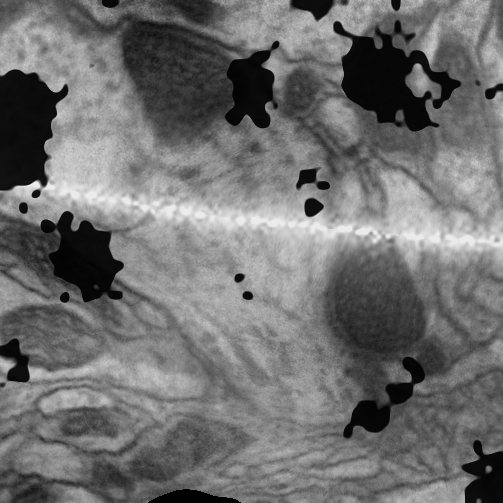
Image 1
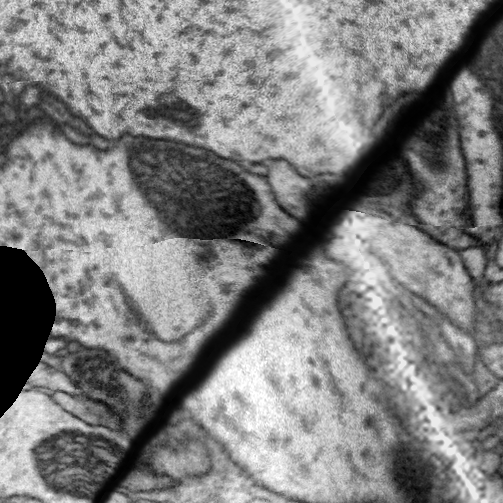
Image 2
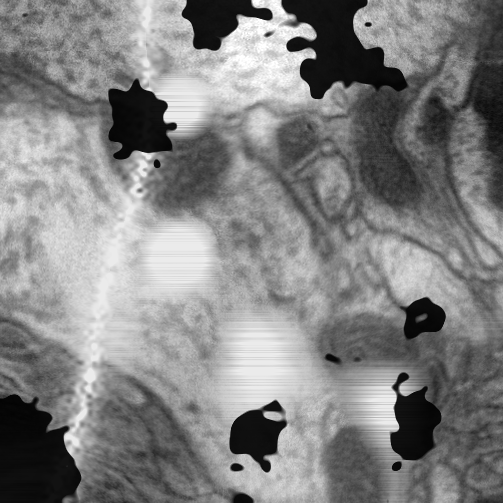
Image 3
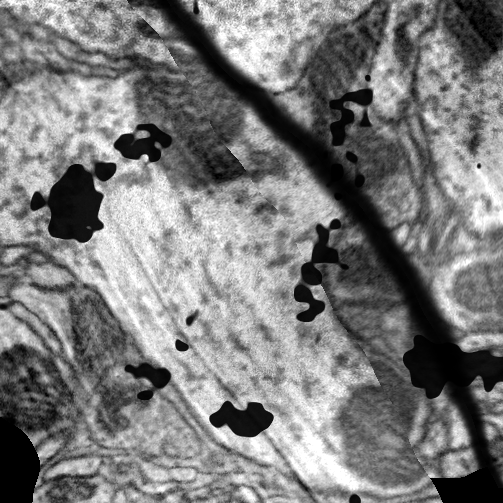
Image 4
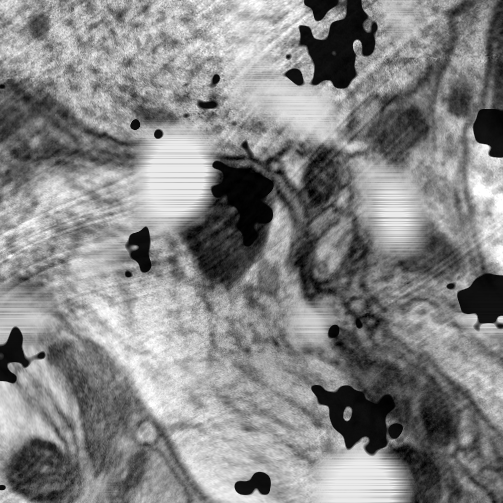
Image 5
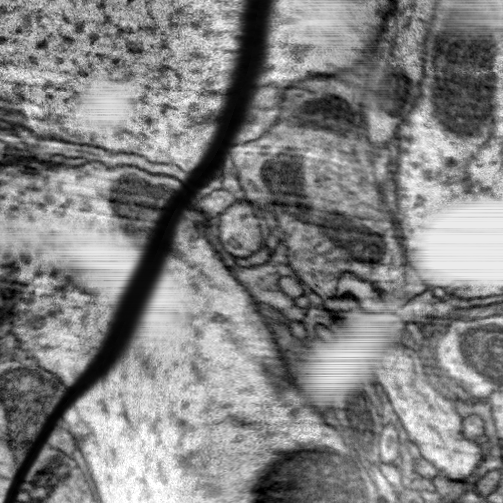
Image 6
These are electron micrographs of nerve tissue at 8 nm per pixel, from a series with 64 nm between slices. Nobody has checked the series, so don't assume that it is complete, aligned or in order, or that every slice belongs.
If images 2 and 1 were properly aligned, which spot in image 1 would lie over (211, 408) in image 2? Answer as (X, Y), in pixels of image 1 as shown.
(200, 334)

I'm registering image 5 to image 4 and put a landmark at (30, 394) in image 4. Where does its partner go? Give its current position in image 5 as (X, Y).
(52, 482)

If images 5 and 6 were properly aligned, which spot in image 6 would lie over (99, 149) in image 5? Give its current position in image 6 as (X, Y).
(55, 151)

